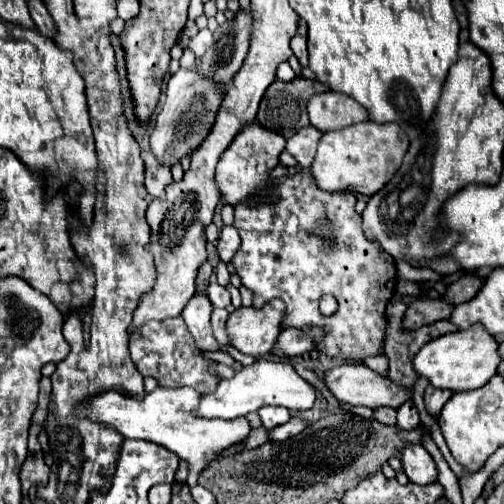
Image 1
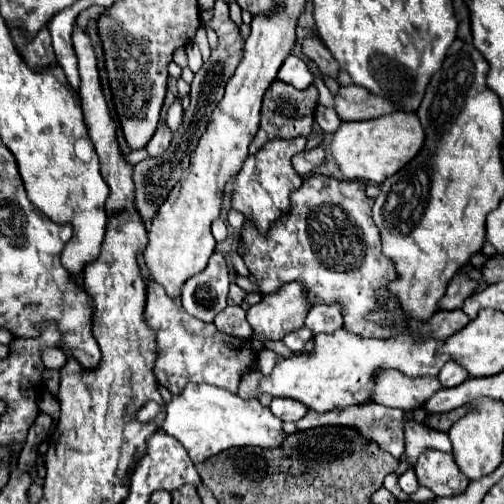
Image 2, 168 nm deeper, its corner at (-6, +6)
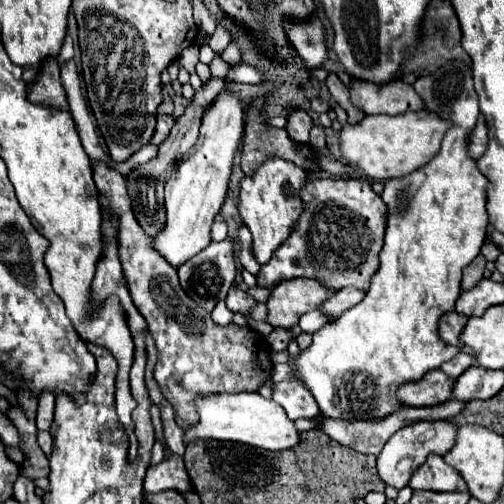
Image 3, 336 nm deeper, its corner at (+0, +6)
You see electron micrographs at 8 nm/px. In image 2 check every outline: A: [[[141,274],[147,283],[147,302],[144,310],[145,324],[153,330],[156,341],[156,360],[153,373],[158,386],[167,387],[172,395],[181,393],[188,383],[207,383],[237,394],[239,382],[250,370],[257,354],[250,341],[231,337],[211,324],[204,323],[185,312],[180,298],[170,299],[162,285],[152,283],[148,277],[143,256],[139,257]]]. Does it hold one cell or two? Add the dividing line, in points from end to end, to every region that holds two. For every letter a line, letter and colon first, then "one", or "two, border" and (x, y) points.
A: one

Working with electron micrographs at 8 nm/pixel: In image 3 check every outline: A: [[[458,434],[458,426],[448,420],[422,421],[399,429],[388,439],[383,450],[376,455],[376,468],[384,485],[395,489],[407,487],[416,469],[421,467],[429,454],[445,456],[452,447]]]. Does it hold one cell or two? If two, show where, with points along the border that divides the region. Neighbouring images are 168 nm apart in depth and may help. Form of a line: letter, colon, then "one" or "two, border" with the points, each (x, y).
A: one

